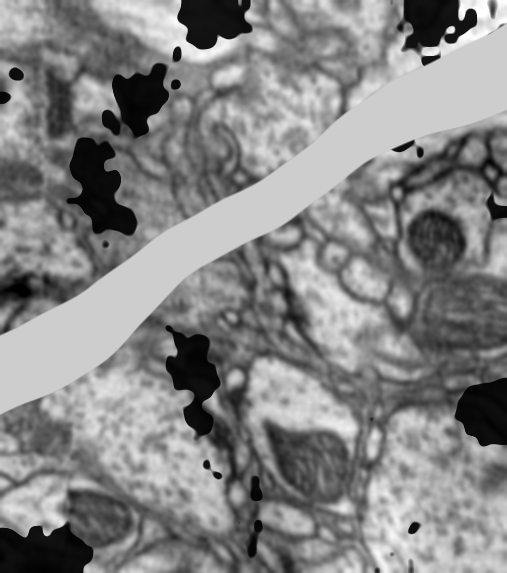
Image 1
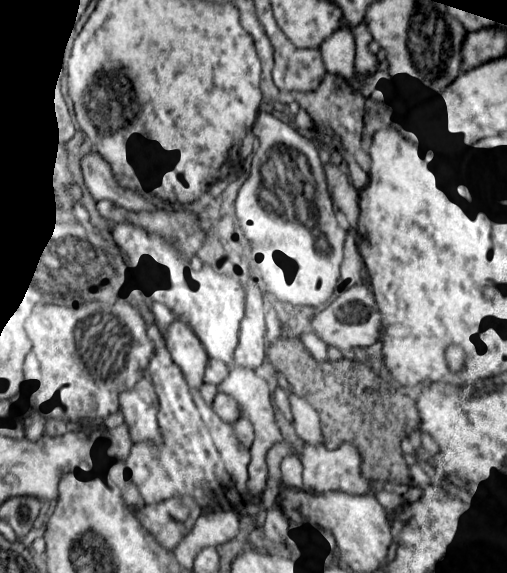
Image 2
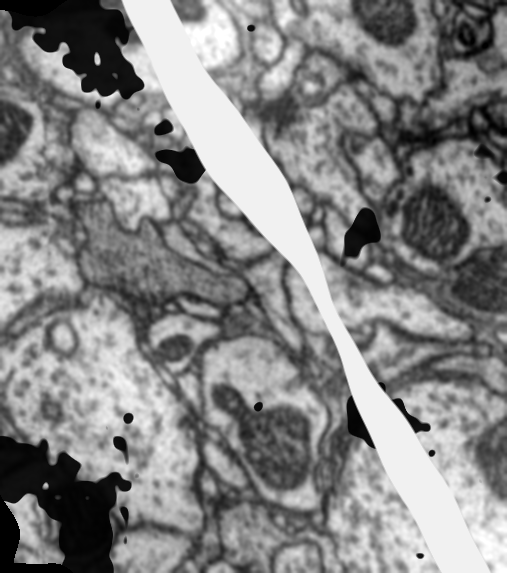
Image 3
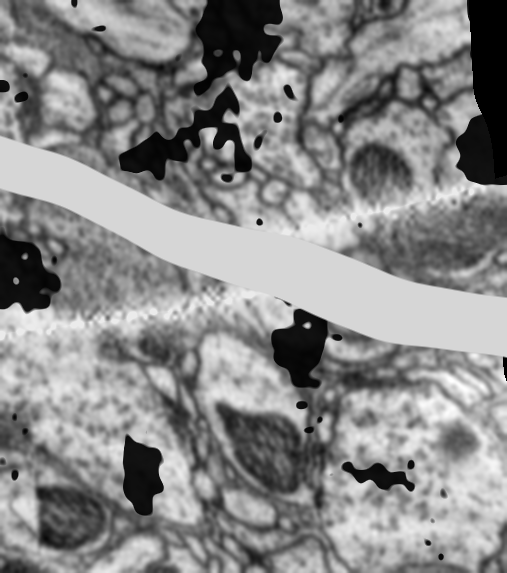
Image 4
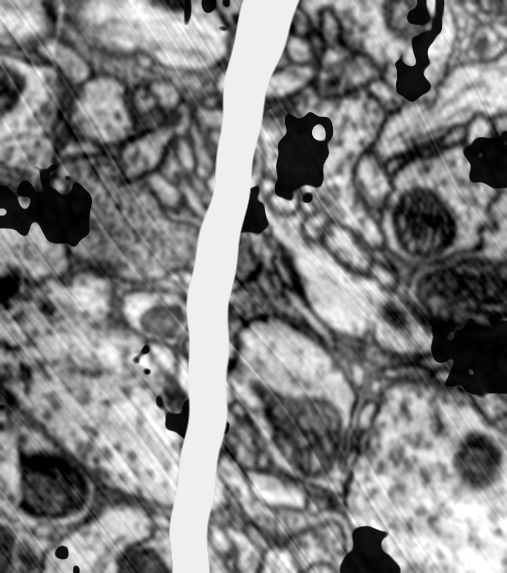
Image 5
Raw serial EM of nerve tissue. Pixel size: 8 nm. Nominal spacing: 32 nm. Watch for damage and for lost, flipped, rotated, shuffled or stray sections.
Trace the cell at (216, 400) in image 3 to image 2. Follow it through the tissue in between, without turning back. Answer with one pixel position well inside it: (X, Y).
(284, 208)

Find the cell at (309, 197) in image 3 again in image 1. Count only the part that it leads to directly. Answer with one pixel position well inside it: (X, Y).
(280, 235)

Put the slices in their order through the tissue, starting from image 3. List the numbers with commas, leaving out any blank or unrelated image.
3, 2, 5, 4, 1

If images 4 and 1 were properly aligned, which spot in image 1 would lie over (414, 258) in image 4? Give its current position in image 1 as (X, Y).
(445, 337)

